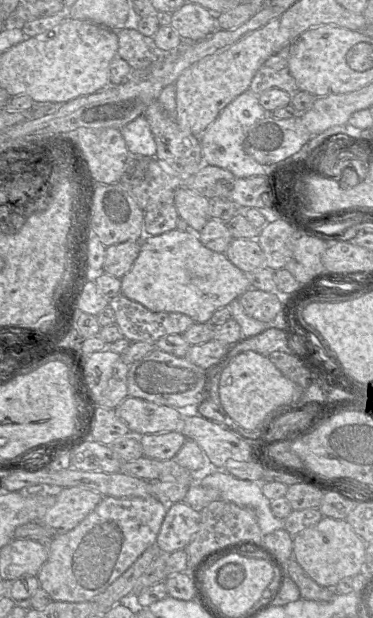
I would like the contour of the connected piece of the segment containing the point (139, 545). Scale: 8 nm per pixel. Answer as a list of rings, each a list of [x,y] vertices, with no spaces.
[[[104,496],[95,509],[74,529],[52,537],[50,541],[44,542],[48,546],[48,558],[42,565],[37,578],[40,588],[44,589],[54,601],[64,602],[86,602],[93,600],[97,595],[104,592],[116,579],[118,579],[133,563],[151,546],[156,544],[156,540],[161,529],[162,523],[167,513],[167,504],[157,497],[133,497],[133,498],[116,498],[112,496]]]

